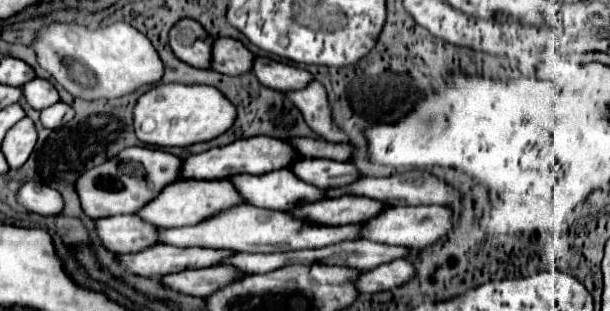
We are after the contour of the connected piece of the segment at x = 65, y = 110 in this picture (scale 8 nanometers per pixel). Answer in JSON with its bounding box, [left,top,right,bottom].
[40,101,74,129]

